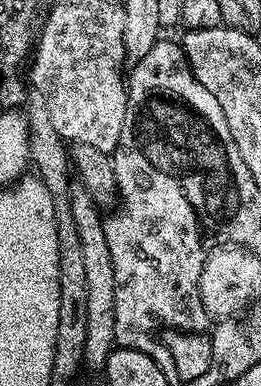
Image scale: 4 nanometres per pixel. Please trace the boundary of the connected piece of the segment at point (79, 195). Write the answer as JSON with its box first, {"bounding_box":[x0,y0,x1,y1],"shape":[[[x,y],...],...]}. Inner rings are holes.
{"bounding_box":[70,186,116,369],"shape":[[[74,186],[70,189],[72,218],[76,222],[76,231],[80,234],[80,250],[84,257],[84,278],[88,281],[88,331],[84,333],[84,354],[81,363],[90,368],[105,369],[106,359],[116,347],[116,270],[112,266],[112,254],[108,251],[108,238],[104,238],[103,213],[91,198],[85,187]]]}

